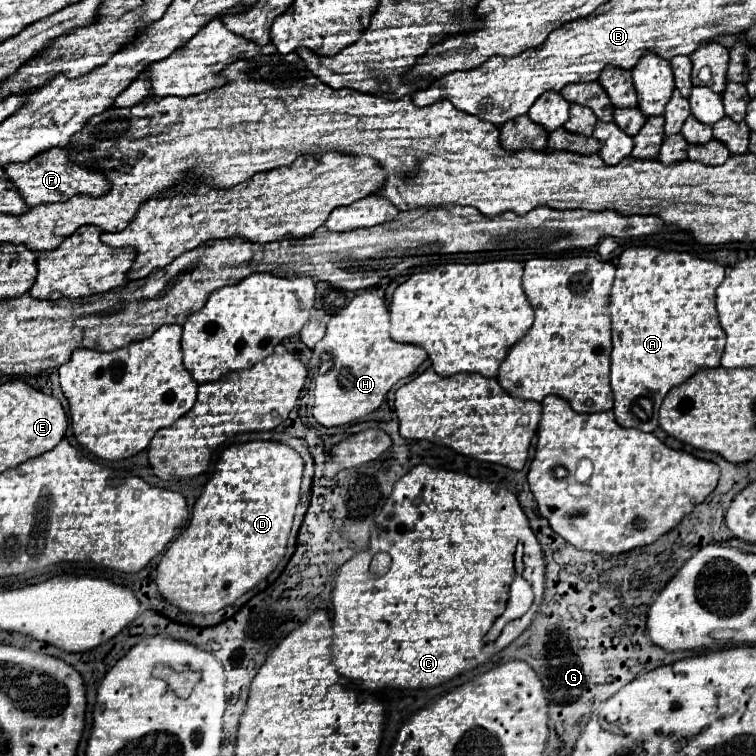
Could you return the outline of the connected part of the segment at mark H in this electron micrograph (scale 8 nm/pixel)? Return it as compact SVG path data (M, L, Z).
M364 290L356 294L344 310L330 318L326 336L312 350L308 362L314 380L312 416L326 428L358 422L380 408L388 390L398 380L414 374L426 358L428 354L424 348L398 344L390 338L388 308L376 292Z

